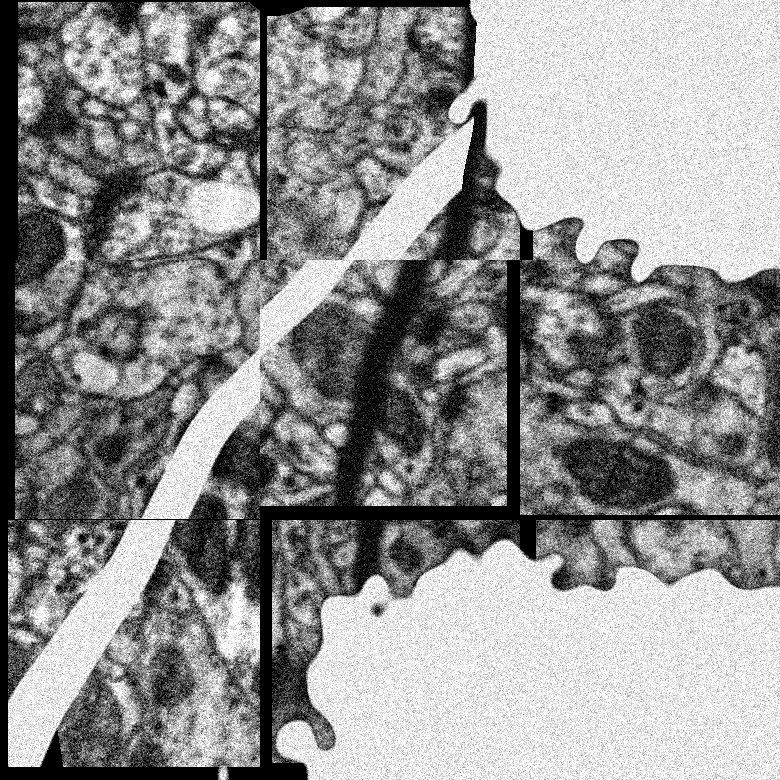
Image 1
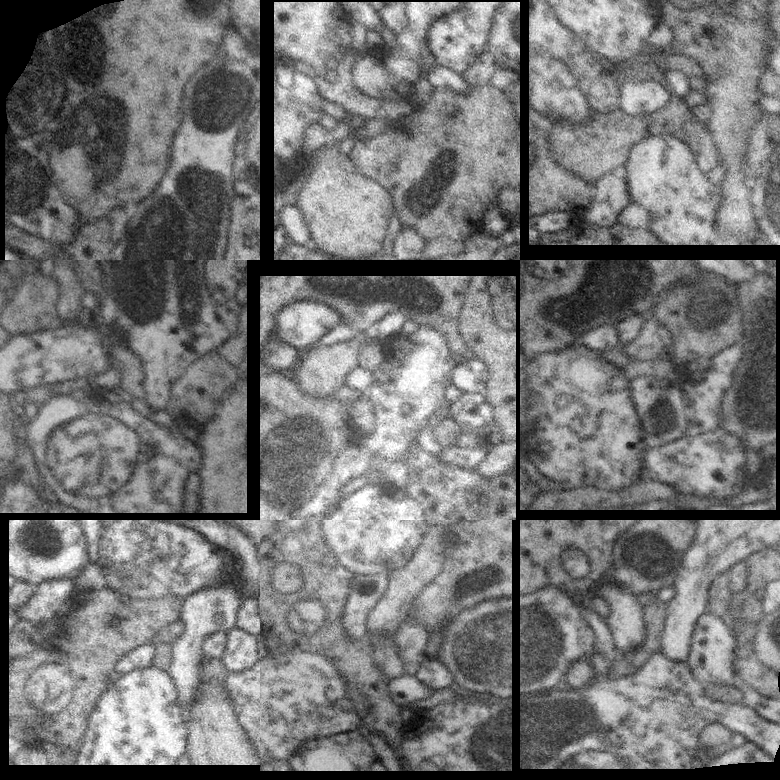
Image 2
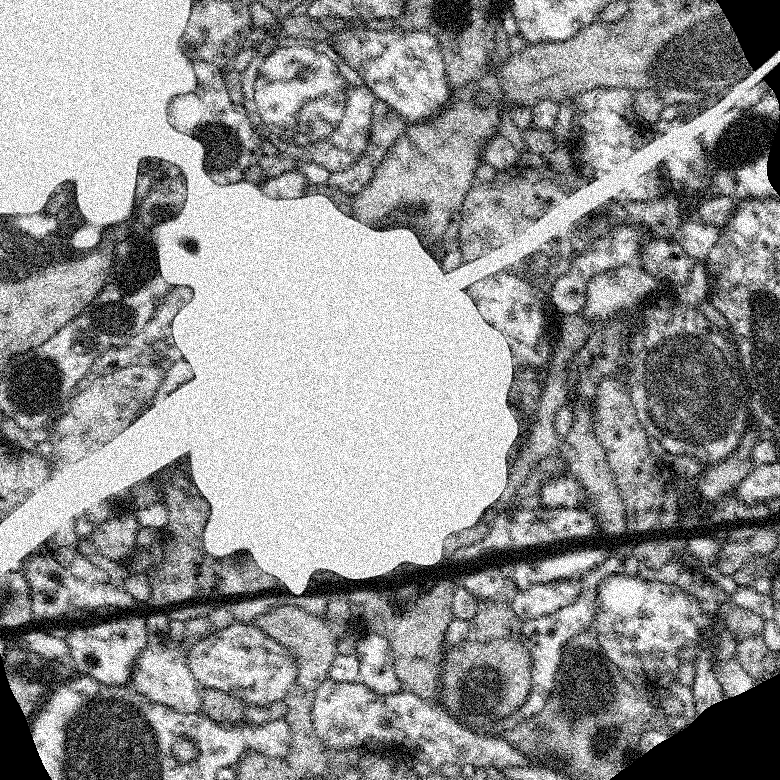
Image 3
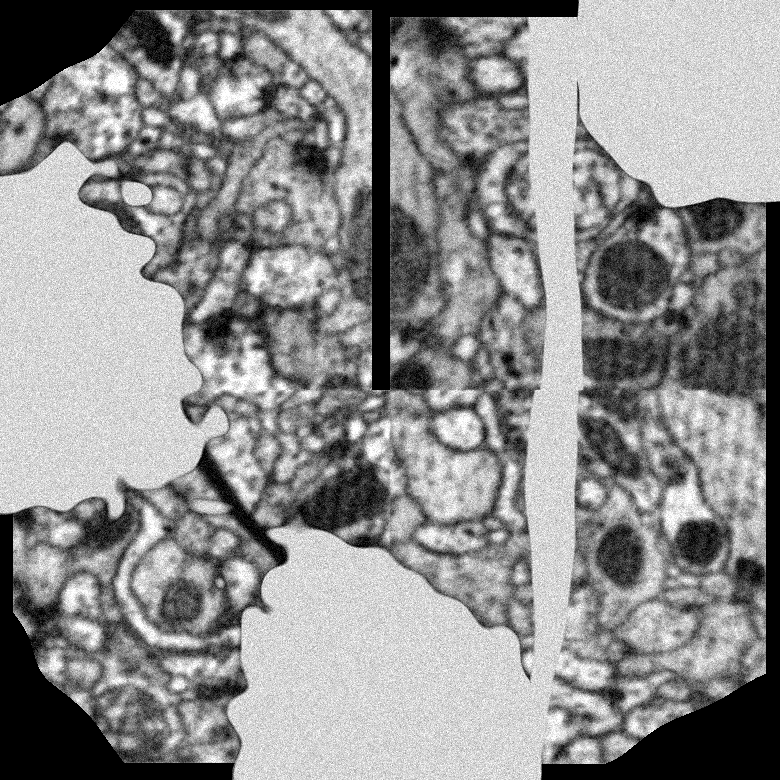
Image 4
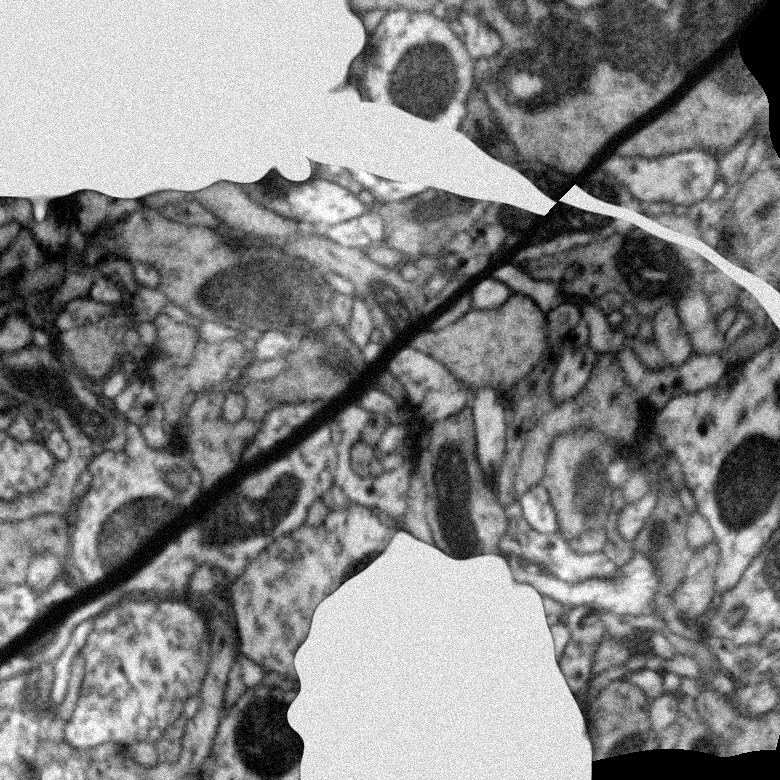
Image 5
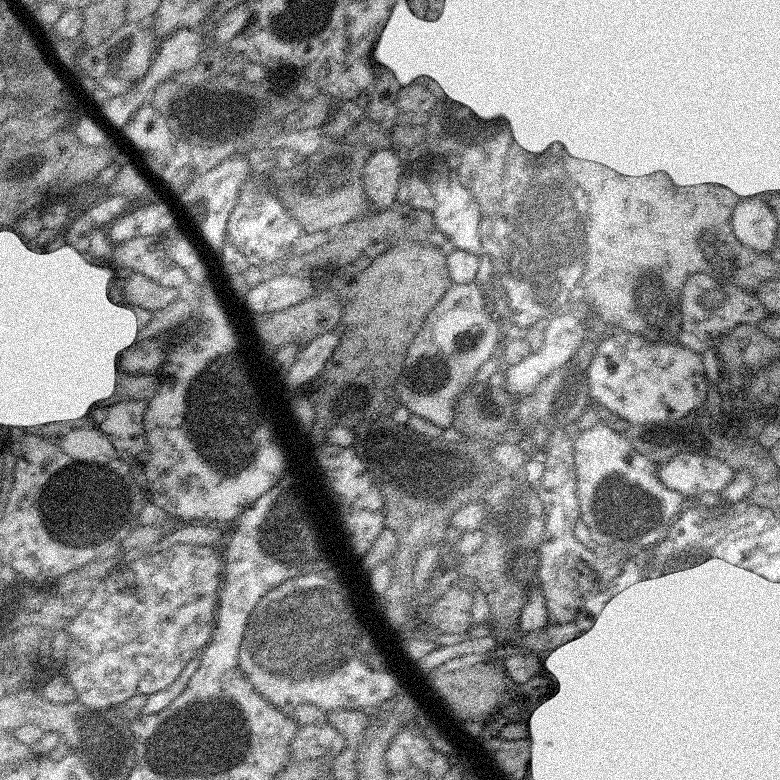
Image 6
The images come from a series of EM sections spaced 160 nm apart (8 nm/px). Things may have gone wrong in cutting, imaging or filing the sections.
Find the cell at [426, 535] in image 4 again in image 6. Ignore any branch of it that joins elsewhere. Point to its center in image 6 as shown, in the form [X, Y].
[381, 171]

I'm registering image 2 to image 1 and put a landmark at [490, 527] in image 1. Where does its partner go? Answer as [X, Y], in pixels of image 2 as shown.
[502, 233]

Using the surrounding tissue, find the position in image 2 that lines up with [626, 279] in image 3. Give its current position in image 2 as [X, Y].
[380, 645]

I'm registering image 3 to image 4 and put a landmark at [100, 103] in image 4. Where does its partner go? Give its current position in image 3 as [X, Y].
[748, 244]

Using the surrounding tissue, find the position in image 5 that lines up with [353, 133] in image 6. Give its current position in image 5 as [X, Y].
[634, 414]

